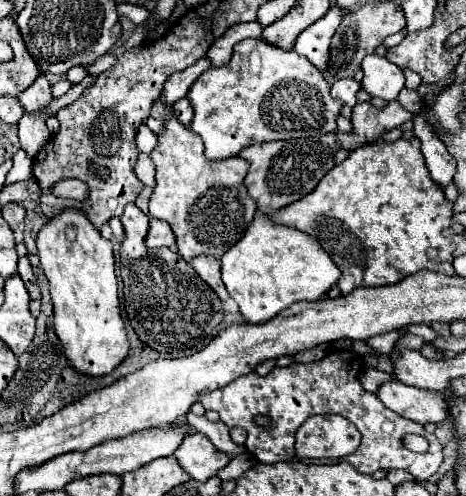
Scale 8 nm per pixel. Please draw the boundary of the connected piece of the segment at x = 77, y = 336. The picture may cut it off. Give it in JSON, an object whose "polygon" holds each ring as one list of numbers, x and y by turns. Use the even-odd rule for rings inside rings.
{"polygon":[[62,209,62,213,46,219,44,227,36,237,38,257,44,269,44,275,50,283,50,295,54,303,54,331,64,347,64,353,72,367,86,375,106,375,112,373,120,361,128,355,128,339,124,331,124,323,120,317,120,301,118,301,118,283,114,275,114,251,112,241,104,239,98,229,92,227,88,215,78,209]]}

